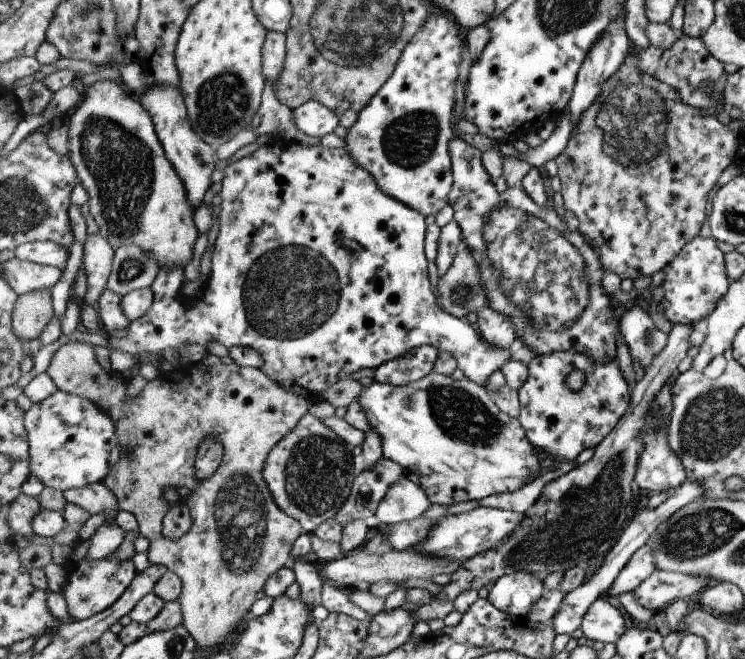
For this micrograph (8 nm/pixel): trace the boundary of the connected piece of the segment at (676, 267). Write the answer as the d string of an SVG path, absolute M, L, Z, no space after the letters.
M697 236L679 252L669 266L664 268L666 278L661 284L664 297L659 303L663 304L665 317L672 325L704 324L720 298L726 293L725 290L728 290L725 267L723 254L717 248L715 239Z

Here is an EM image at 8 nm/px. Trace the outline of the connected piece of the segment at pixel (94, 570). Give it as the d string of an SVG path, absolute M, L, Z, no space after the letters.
M109 554L107 558L101 560L87 560L85 556L82 560L77 558L69 559L64 563L68 573L67 586L65 586L63 597L67 604L69 614L75 620L83 620L107 610L113 606L131 584L137 578L135 564L129 558L121 560Z

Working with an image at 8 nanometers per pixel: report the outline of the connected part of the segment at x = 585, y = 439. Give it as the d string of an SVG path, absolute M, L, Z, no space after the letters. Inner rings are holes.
M556 352L545 356L534 356L528 364L529 378L520 388L521 414L519 419L528 434L533 446L542 448L546 455L556 461L575 460L583 450L596 449L620 424L621 418L629 410L632 401L630 382L623 376L623 368L619 360L613 362L595 362L586 354L577 352ZM573 370L581 370L585 374L585 385L580 390L570 390L565 379Z

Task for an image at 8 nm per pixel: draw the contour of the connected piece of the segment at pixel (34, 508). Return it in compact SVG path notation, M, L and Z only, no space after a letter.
M21 493L6 511L12 531L16 534L23 534L25 538L31 538L34 534L32 520L35 520L35 516L42 509L38 496L27 496Z

